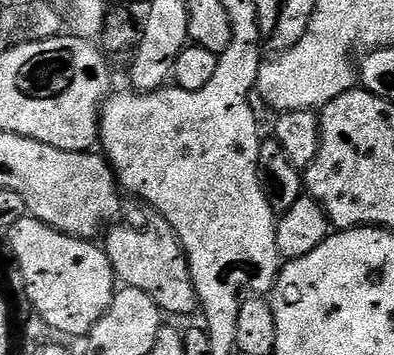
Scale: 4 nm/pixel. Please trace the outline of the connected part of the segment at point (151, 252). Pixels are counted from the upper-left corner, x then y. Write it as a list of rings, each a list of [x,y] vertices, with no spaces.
[[[163,219],[155,220],[140,226],[113,224],[102,237],[104,254],[110,259],[117,278],[127,288],[146,291],[146,295],[150,295],[150,299],[154,299],[156,306],[165,314],[177,313],[180,317],[187,313],[195,314],[198,302],[188,256],[184,254],[176,232]]]

